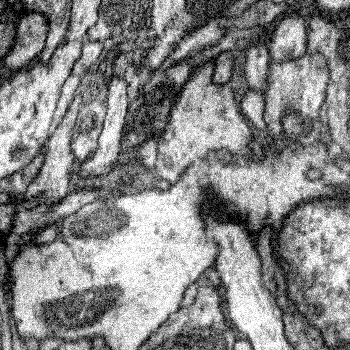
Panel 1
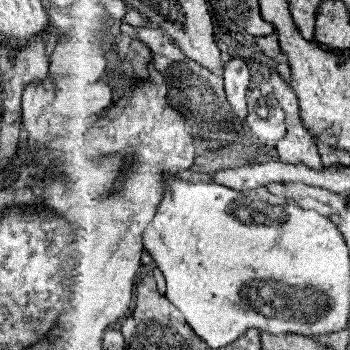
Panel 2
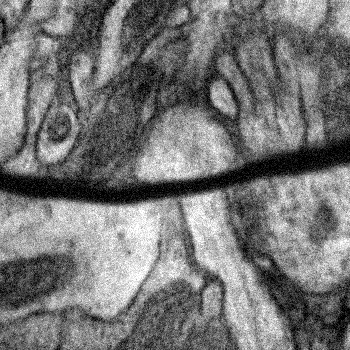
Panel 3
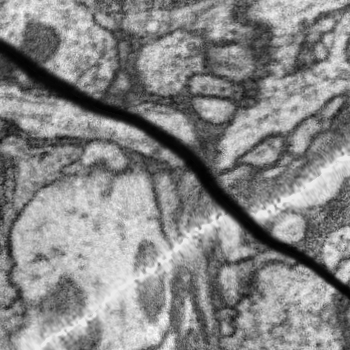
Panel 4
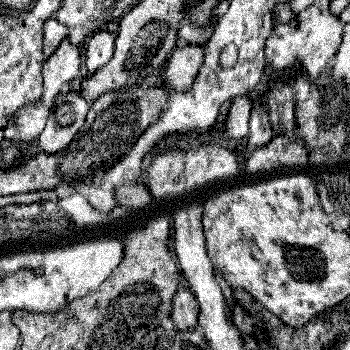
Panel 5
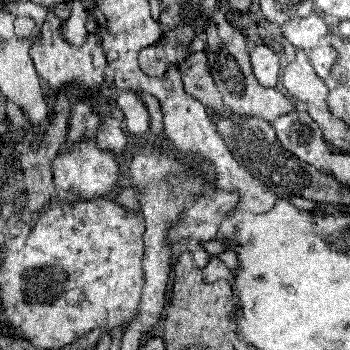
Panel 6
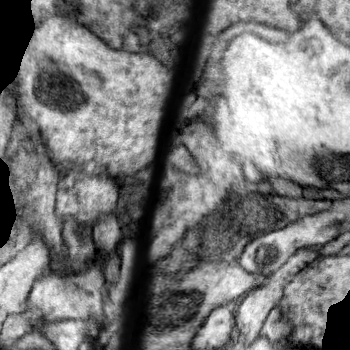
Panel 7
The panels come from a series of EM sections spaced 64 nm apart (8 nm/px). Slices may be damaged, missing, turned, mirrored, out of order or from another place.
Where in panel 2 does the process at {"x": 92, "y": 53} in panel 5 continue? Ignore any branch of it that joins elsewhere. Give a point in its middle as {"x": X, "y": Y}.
{"x": 237, "y": 76}

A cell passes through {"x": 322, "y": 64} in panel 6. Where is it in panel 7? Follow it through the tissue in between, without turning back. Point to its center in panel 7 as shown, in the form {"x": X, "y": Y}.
{"x": 277, "y": 327}

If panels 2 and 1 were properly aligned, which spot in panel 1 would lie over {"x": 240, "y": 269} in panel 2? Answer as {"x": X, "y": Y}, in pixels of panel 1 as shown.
{"x": 103, "y": 279}

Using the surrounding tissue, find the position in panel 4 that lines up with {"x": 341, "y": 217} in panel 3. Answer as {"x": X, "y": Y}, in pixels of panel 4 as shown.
{"x": 44, "y": 21}

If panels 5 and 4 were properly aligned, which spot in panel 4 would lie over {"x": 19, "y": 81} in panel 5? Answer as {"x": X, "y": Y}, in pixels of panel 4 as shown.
{"x": 286, "y": 290}

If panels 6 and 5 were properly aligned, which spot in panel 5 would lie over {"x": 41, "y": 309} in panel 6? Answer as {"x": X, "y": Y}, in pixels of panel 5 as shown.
{"x": 304, "y": 284}

